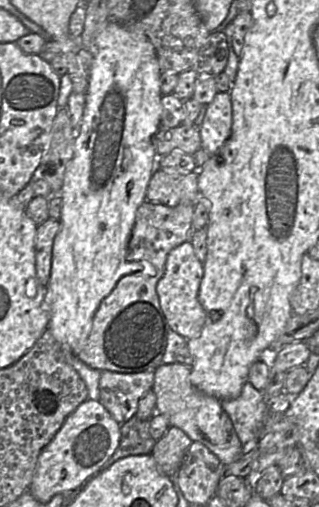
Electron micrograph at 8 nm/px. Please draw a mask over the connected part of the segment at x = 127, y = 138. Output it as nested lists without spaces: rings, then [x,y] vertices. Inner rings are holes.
[[[108,22],[106,27],[96,36],[93,42],[93,61],[88,74],[88,88],[84,95],[85,107],[78,134],[76,133],[74,139],[73,156],[66,167],[60,193],[53,194],[59,195],[62,201],[60,229],[52,246],[51,273],[44,297],[44,305],[50,314],[49,329],[53,336],[72,352],[80,352],[85,346],[92,330],[93,317],[102,300],[111,293],[117,282],[125,275],[142,270],[142,265],[139,262],[127,260],[127,250],[136,211],[146,201],[146,191],[153,173],[160,169],[160,165],[156,165],[155,151],[155,136],[160,129],[159,121],[162,113],[160,75],[155,48],[143,33],[133,33],[117,23]]]

